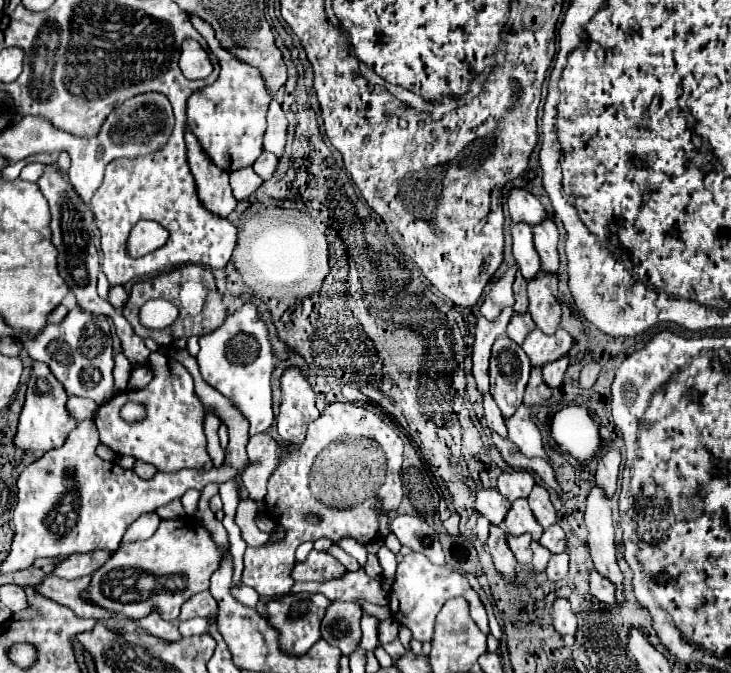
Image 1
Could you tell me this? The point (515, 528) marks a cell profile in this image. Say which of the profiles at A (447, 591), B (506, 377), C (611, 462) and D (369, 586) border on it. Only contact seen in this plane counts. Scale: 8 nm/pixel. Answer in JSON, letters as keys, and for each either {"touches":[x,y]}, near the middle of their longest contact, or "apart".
{"A":"apart","B":"apart","C":"apart","D":"apart"}

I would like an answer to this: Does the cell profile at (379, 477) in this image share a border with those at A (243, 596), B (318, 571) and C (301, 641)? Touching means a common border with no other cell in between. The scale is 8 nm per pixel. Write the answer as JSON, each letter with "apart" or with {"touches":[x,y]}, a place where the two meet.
{"A":{"touches":[251,587]},"B":{"touches":[291,572]},"C":{"touches":[280,595]}}

